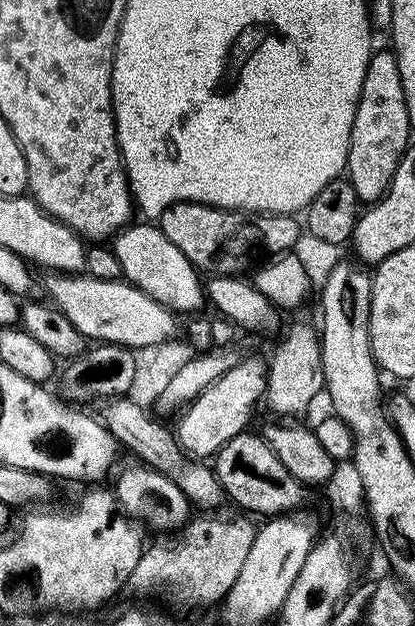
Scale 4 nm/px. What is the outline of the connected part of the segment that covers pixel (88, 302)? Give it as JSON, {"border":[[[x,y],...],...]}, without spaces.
{"border":[[[51,273],[46,277],[43,287],[49,291],[50,300],[88,340],[138,349],[161,344],[176,336],[176,314],[129,282],[95,279],[86,273]]]}

